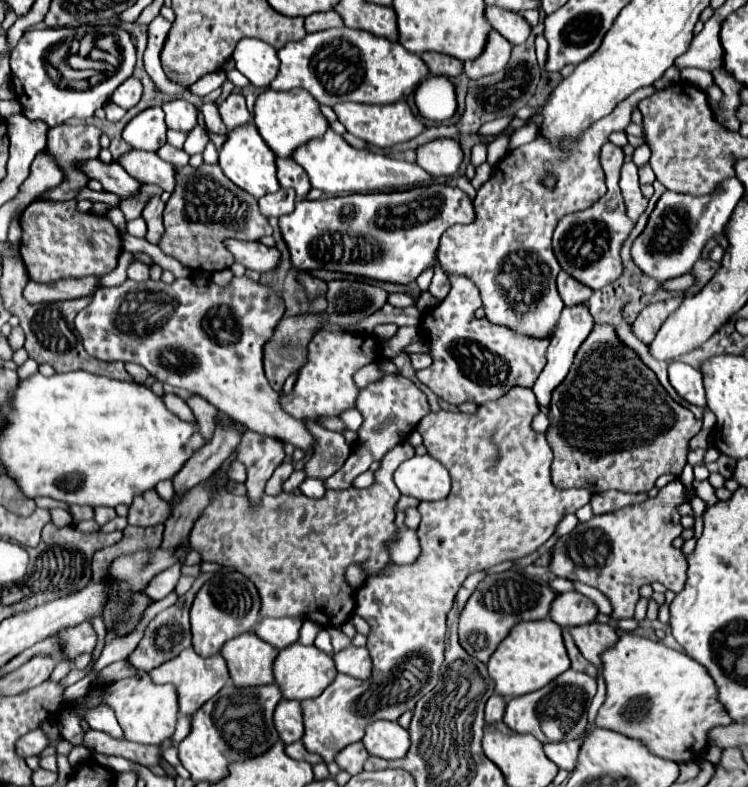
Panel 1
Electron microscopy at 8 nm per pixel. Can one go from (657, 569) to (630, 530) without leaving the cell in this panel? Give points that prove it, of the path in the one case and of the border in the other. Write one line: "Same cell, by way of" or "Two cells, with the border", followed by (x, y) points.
Same cell, by way of (630, 557)

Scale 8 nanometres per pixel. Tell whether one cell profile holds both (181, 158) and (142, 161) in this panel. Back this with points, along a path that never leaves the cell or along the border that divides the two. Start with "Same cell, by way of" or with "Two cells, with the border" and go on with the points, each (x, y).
Two cells, with the border (156, 153), (159, 158), (169, 162), (169, 164), (173, 164), (177, 168)

